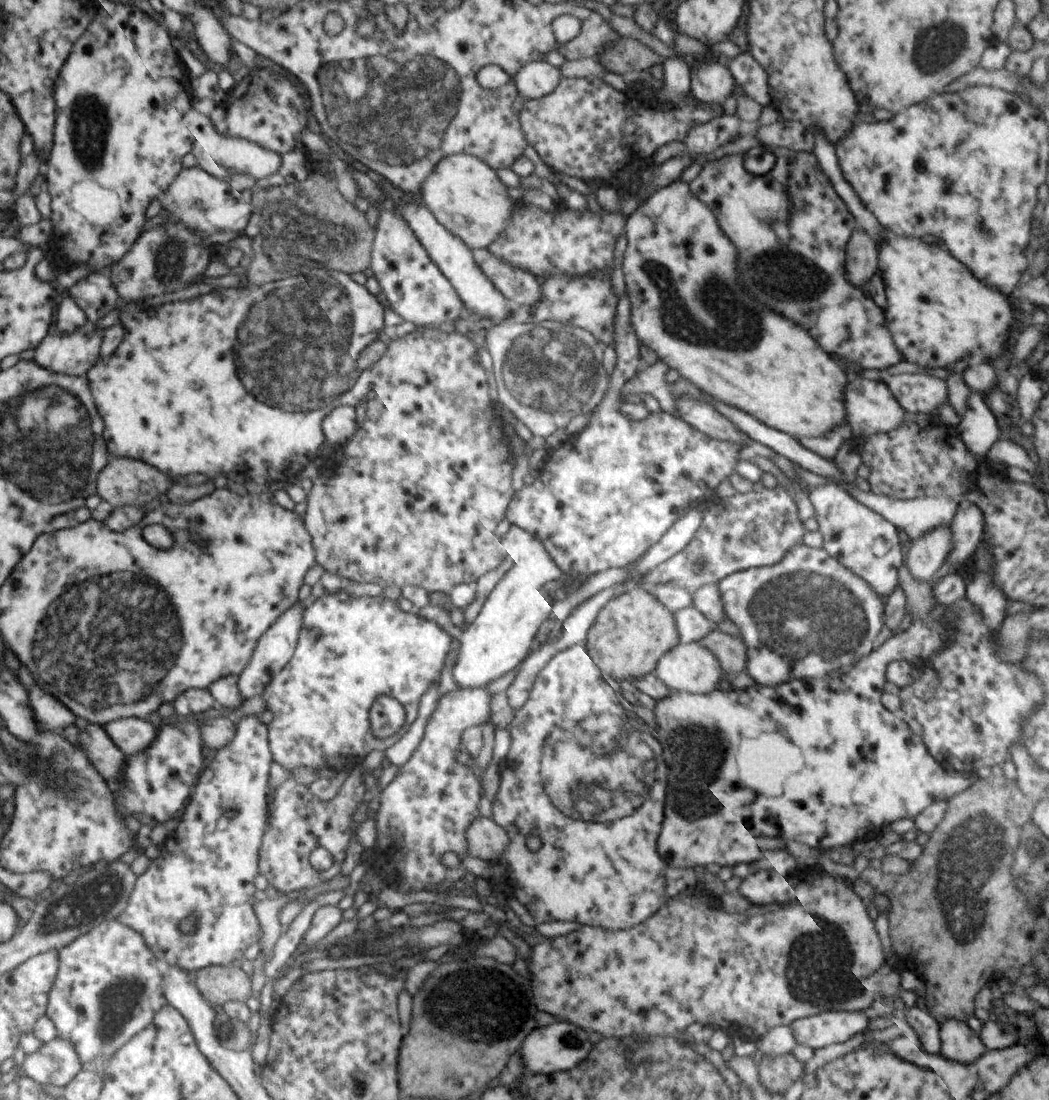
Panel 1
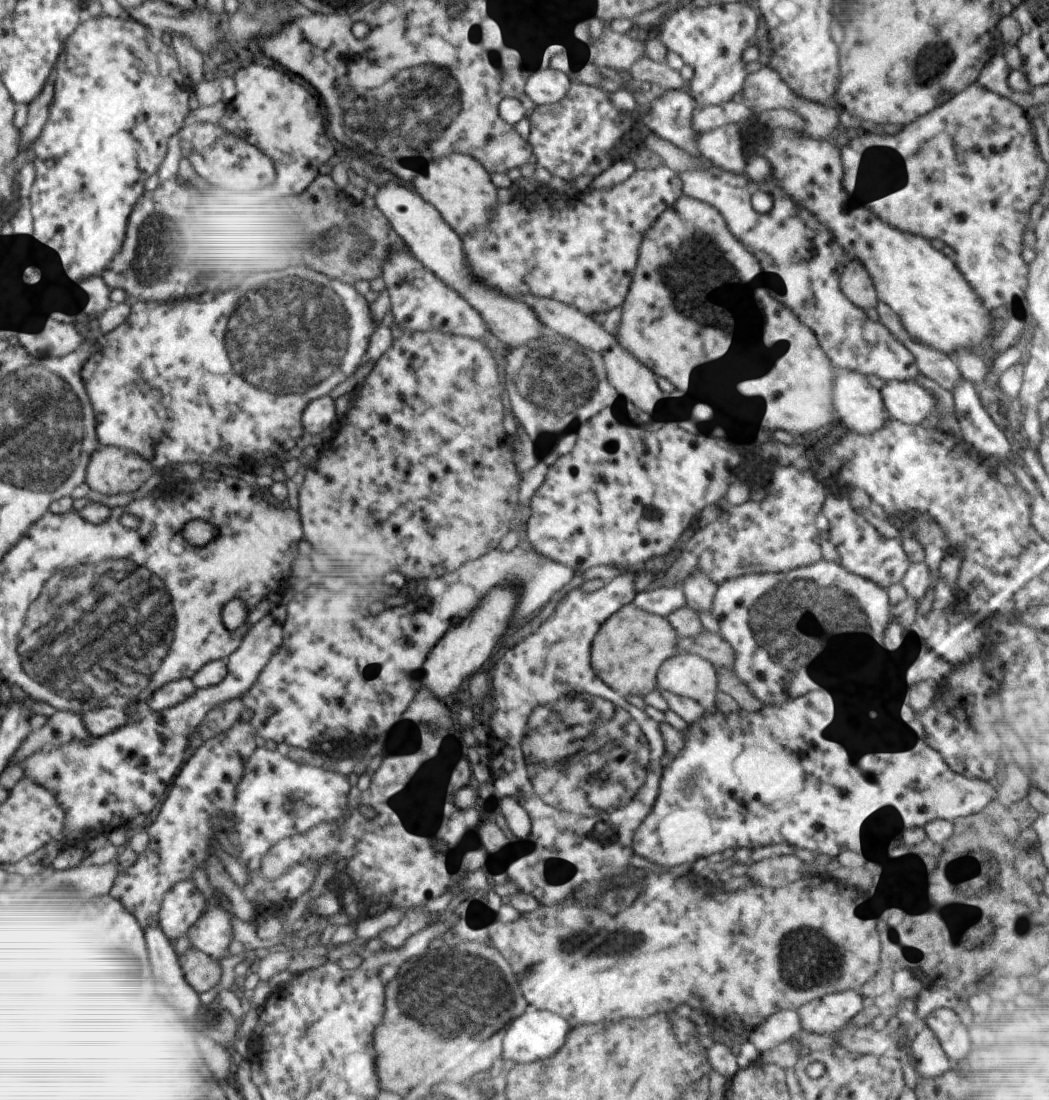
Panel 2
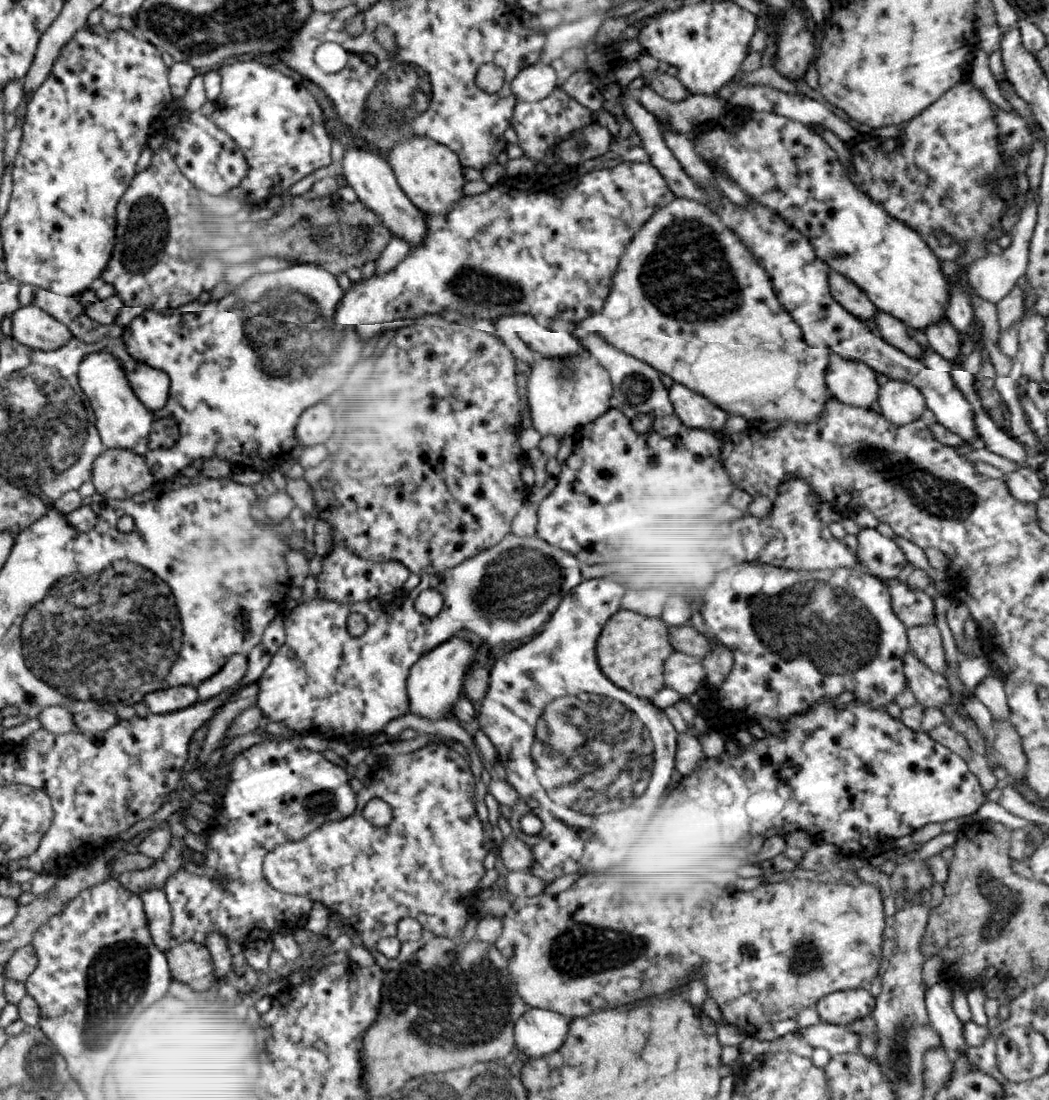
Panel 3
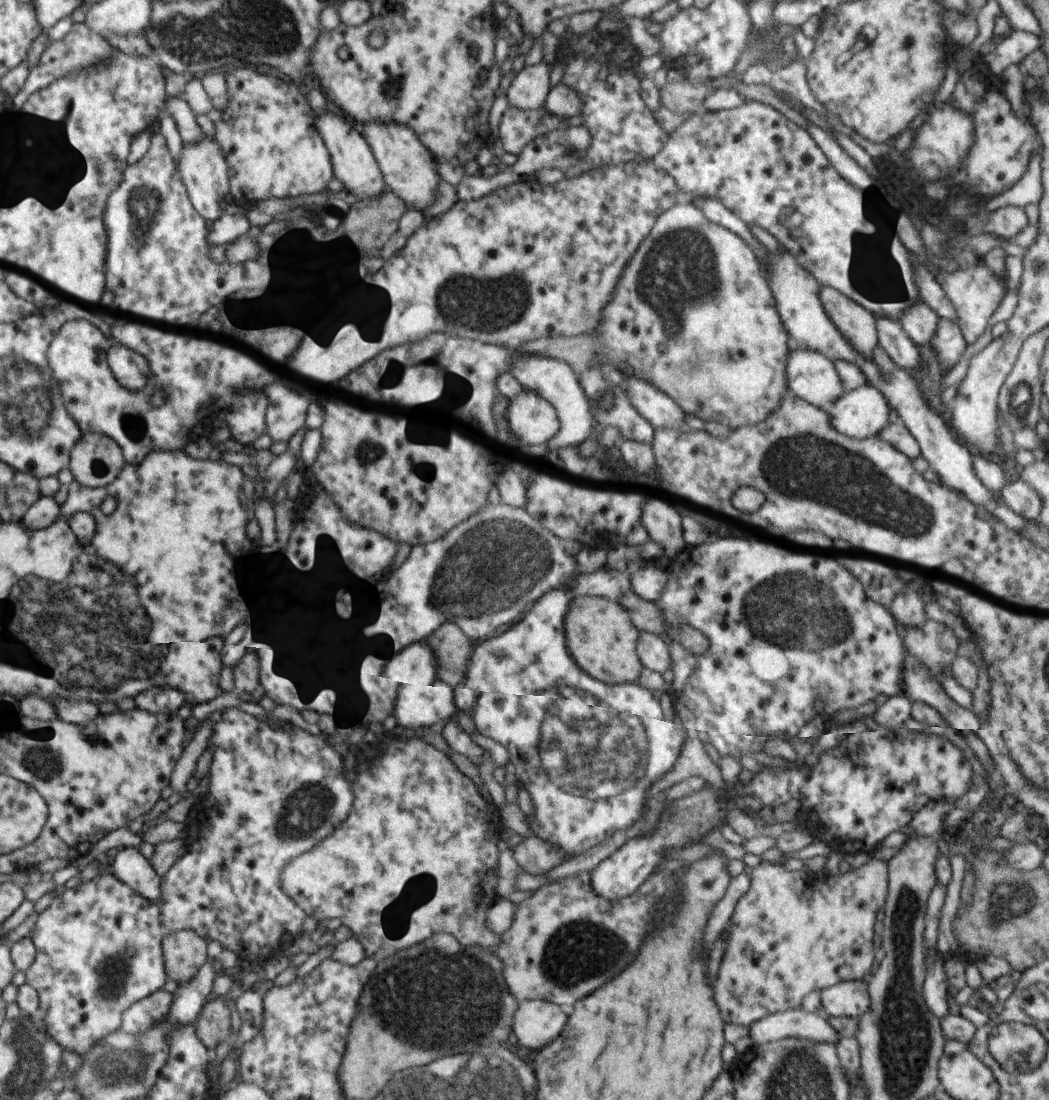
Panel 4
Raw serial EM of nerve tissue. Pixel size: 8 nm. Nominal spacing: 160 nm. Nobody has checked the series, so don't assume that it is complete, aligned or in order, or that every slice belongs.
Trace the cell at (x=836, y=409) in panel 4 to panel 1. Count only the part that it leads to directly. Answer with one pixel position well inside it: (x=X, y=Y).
(x=918, y=393)

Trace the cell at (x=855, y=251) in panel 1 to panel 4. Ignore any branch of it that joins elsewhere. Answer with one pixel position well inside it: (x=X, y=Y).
(x=859, y=327)

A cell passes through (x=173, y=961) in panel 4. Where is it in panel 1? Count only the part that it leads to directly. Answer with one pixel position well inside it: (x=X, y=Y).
(x=219, y=985)

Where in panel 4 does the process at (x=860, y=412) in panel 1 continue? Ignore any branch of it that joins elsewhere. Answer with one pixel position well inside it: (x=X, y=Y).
(x=813, y=377)

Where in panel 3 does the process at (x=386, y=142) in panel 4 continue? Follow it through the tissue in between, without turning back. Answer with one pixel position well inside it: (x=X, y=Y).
(x=430, y=174)

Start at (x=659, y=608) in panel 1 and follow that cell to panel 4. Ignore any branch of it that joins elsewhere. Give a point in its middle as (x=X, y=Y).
(x=600, y=637)

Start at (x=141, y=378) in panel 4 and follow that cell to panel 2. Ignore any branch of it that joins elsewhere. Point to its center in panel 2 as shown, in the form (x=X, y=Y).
(x=23, y=420)

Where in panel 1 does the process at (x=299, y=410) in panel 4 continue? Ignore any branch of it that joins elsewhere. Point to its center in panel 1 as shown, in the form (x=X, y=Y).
(x=338, y=429)

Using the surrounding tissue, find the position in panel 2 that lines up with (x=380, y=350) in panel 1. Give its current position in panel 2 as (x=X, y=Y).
(x=388, y=360)

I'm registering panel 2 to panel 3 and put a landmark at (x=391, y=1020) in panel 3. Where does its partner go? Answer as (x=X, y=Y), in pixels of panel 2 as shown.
(x=381, y=1019)

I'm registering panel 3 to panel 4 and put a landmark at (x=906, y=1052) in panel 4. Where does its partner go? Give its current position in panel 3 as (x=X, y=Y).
(x=904, y=1055)

